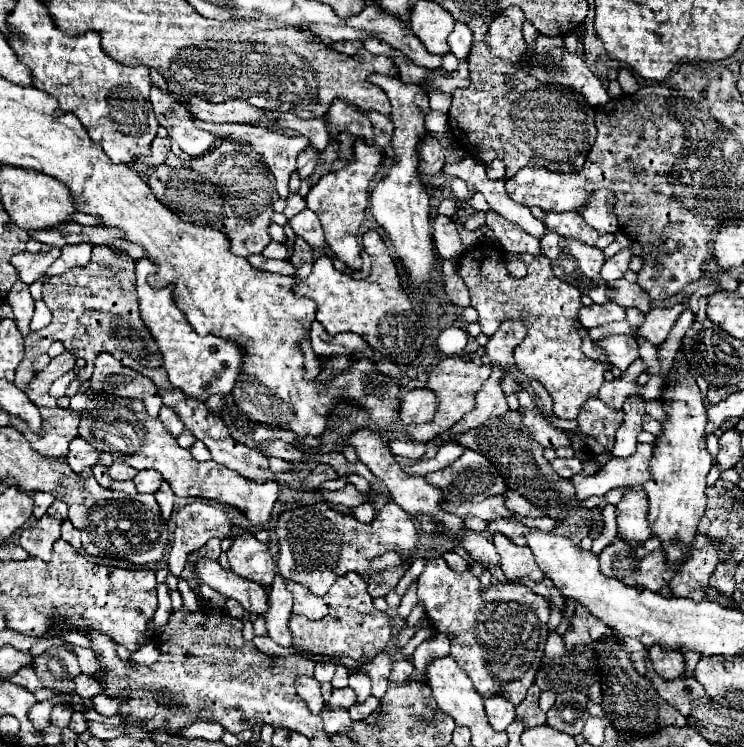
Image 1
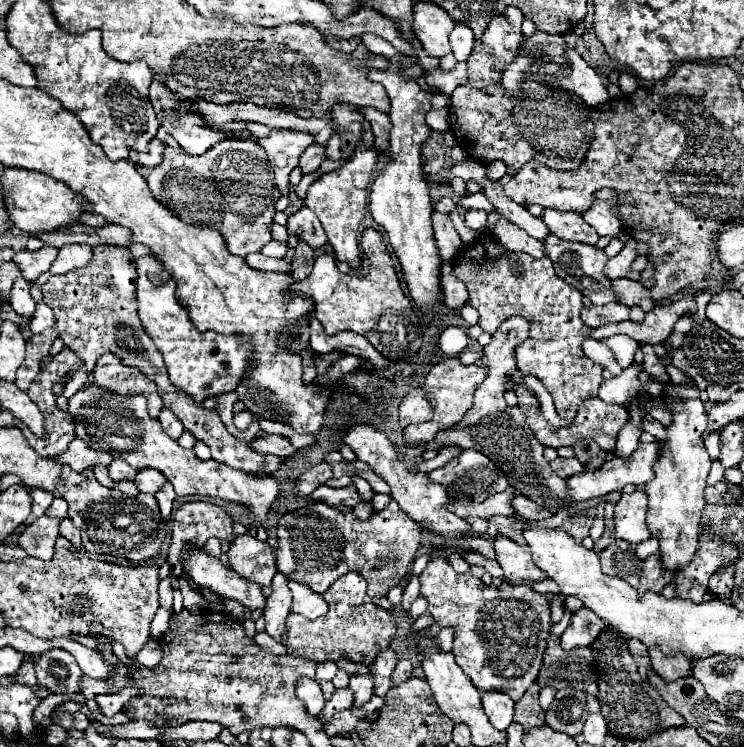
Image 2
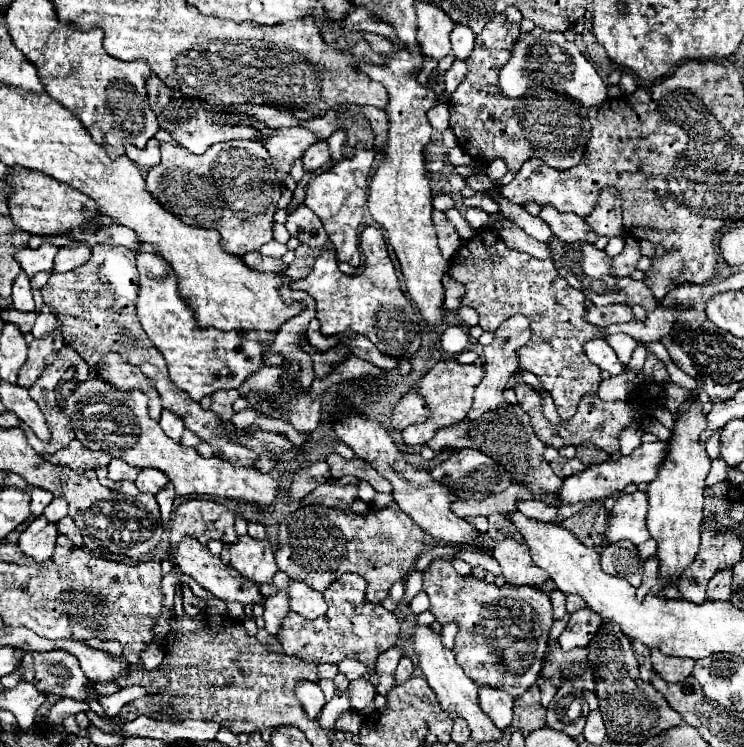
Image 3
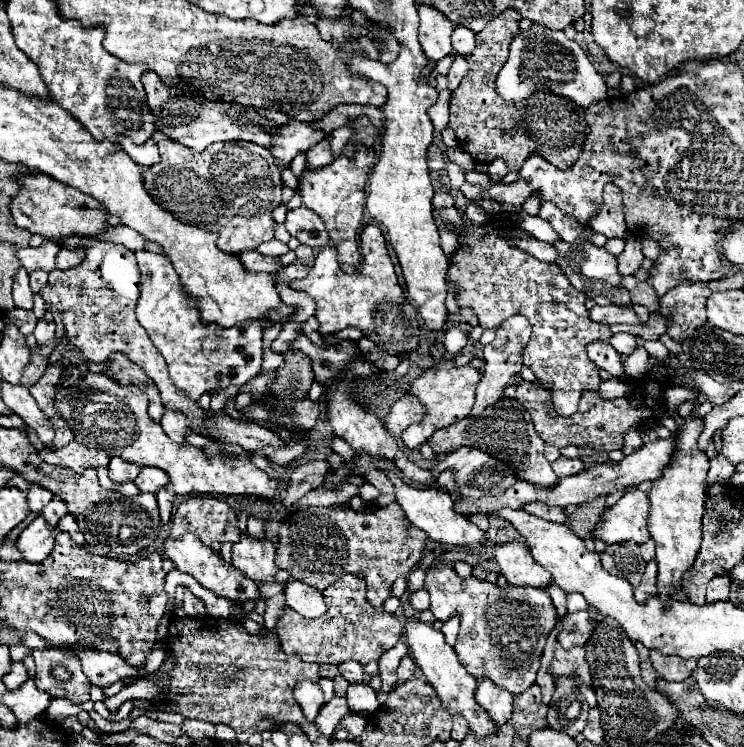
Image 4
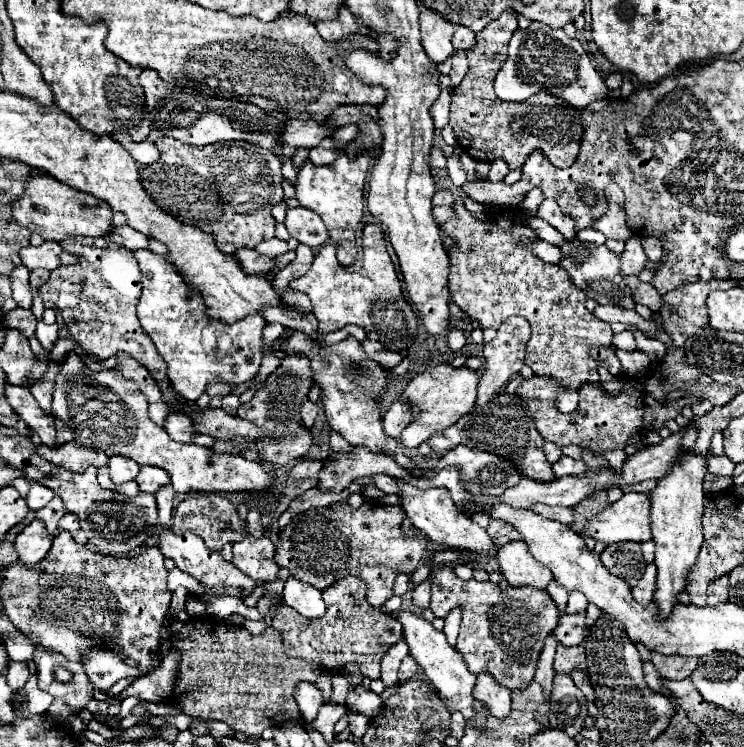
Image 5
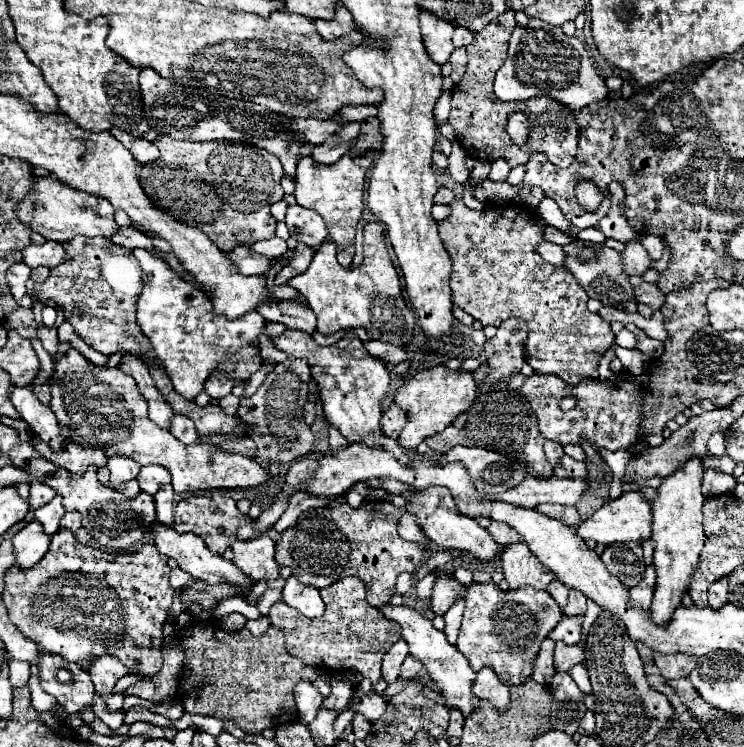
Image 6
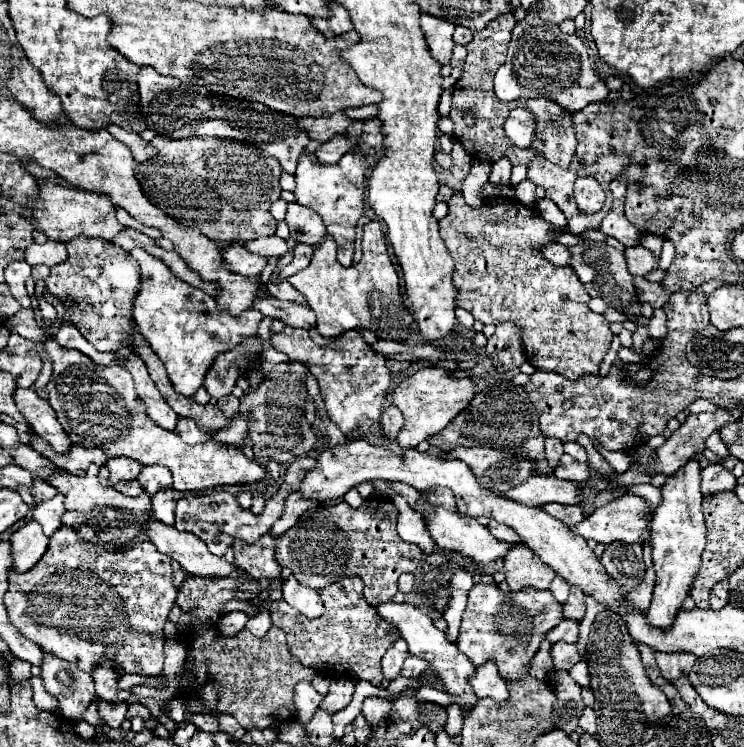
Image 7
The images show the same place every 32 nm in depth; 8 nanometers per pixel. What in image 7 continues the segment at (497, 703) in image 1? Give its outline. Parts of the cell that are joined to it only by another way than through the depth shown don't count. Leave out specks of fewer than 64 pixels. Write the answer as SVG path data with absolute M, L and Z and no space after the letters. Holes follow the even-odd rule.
M492 662L480 666L474 672L472 678L472 690L478 698L492 698L496 702L504 702L508 700L508 690L506 690L506 682L500 678L496 666Z

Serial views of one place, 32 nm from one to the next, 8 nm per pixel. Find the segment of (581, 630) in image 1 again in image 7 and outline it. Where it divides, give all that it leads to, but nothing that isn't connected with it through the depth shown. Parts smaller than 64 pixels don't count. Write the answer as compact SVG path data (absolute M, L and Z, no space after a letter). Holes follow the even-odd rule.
M562 620L556 628L552 628L548 634L546 634L546 640L550 640L552 644L554 642L568 642L568 644L576 644L578 640L578 624L580 622L574 622L574 620Z

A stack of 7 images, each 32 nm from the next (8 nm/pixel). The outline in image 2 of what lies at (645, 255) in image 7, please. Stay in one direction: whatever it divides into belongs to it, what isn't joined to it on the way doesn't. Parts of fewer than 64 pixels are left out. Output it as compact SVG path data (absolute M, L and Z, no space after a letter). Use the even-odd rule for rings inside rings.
M630 238L628 244L620 250L620 254L616 254L614 258L608 260L608 264L604 266L604 274L608 274L610 280L624 278L626 272L630 270L630 266L632 266L634 258L636 258L636 240Z

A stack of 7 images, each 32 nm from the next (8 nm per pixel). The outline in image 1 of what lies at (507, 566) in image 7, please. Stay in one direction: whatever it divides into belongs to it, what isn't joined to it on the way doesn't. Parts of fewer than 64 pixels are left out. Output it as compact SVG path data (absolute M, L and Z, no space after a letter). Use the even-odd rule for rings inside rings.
M500 532L494 534L494 546L502 558L502 570L508 578L508 582L516 582L520 578L530 578L530 580L542 580L544 572L538 568L536 560L532 558L530 548L516 546L512 540L502 536Z

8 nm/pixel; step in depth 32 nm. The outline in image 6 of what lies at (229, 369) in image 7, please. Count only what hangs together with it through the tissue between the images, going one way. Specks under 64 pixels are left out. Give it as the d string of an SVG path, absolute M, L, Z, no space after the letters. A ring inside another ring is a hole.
M222 374L212 376L212 378L206 382L206 386L204 386L204 390L208 392L210 398L224 398L224 396L228 396L228 394L232 392L232 388L234 388L232 380L224 378Z

